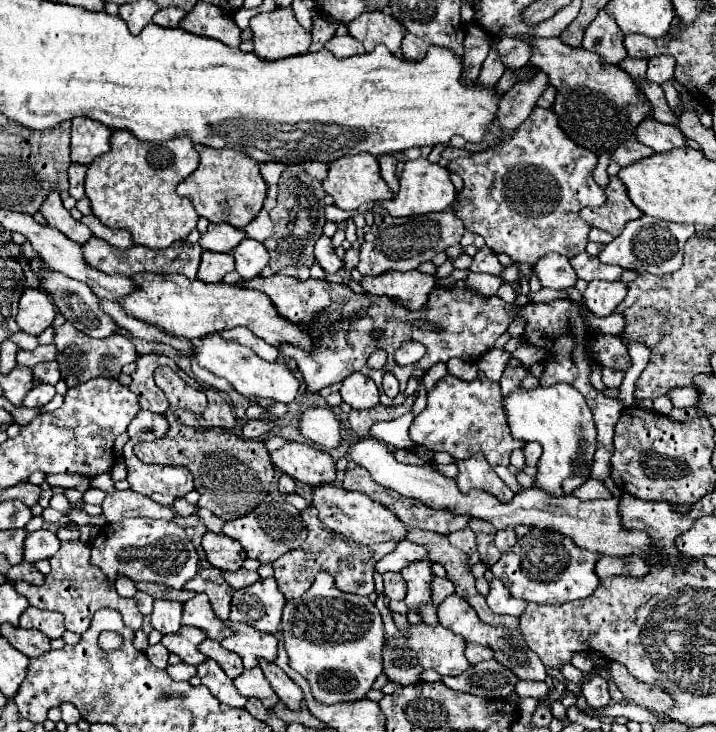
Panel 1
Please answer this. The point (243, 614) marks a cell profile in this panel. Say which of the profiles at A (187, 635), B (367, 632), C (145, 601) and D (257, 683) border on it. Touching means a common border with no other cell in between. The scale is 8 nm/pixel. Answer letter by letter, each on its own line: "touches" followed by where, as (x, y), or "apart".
A: apart
B: touches (281, 616)
C: apart
D: apart

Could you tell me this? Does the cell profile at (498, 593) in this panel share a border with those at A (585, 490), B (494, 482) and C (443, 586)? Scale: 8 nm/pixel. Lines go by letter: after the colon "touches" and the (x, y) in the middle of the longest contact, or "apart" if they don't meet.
A: apart
B: apart
C: apart

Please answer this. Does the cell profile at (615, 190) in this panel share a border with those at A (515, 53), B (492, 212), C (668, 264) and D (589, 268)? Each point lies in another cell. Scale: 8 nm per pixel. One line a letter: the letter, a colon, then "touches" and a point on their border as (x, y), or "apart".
A: apart
B: touches (591, 206)
C: touches (626, 223)
D: apart

